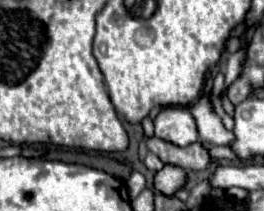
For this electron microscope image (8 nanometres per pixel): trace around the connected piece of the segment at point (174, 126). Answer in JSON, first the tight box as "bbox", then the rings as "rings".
{"bbox":[154,108,198,146],"rings":[[[164,108],[154,120],[156,138],[176,146],[190,146],[198,140],[196,120],[188,108]]]}

